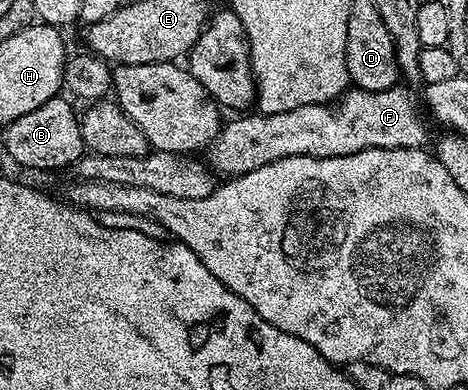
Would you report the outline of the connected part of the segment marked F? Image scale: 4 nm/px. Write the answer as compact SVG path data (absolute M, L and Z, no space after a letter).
M352 87L326 105L294 107L281 113L252 112L233 116L236 118L221 128L206 150L207 164L217 174L225 173L225 178L240 177L283 157L341 157L367 149L418 149L425 144L424 125L416 118L416 105L403 87L386 91Z

